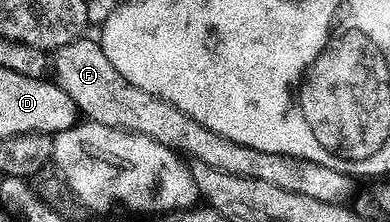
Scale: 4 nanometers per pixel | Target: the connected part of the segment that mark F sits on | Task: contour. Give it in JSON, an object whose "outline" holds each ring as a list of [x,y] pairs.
{"outline":[[[88,38],[74,39],[70,44],[55,50],[52,55],[52,71],[53,74],[58,74],[57,82],[70,94],[77,110],[86,114],[83,116],[89,122],[118,127],[121,131],[135,131],[144,137],[152,137],[152,141],[160,141],[160,145],[171,147],[183,157],[199,159],[204,165],[222,174],[268,181],[269,184],[291,193],[304,194],[320,201],[332,203],[339,198],[338,195],[353,193],[355,180],[347,172],[332,169],[330,164],[317,158],[301,159],[280,153],[264,153],[260,149],[252,149],[248,145],[240,145],[236,141],[226,139],[212,129],[200,125],[176,105],[120,77],[112,61],[104,57],[101,42],[94,40],[93,43]]]}

